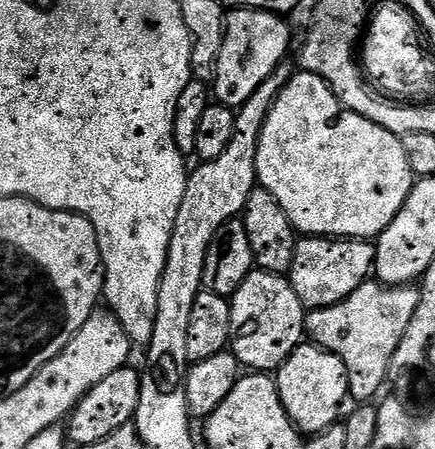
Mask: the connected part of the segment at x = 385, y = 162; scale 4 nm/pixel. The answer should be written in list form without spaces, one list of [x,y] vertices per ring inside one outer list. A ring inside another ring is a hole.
[[[305,71],[295,72],[291,76],[290,82],[275,99],[272,111],[268,111],[268,119],[264,123],[264,131],[260,135],[260,143],[256,151],[256,175],[258,176],[257,184],[267,189],[280,203],[280,207],[284,207],[284,215],[288,215],[288,219],[294,224],[299,234],[312,237],[353,237],[355,239],[377,239],[384,231],[384,227],[388,227],[388,223],[396,219],[400,207],[404,207],[416,180],[412,167],[408,167],[408,155],[404,155],[402,138],[399,134],[388,131],[383,125],[372,123],[364,115],[347,109],[327,81],[320,75]]]

